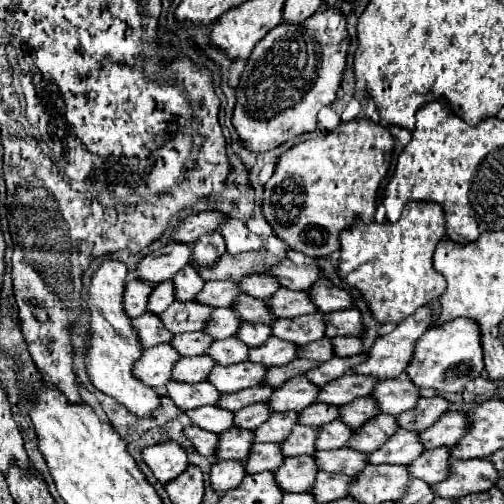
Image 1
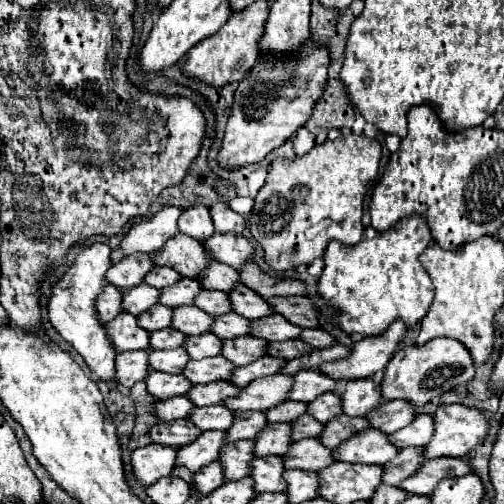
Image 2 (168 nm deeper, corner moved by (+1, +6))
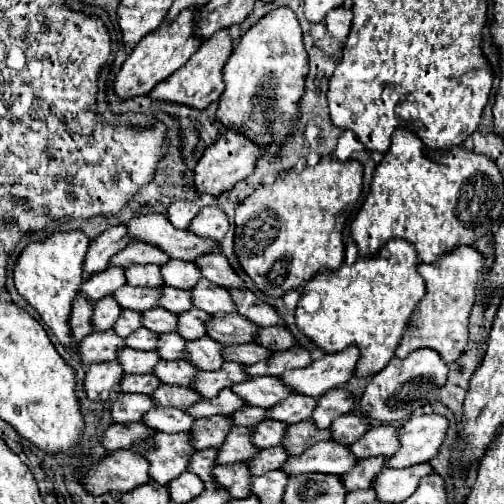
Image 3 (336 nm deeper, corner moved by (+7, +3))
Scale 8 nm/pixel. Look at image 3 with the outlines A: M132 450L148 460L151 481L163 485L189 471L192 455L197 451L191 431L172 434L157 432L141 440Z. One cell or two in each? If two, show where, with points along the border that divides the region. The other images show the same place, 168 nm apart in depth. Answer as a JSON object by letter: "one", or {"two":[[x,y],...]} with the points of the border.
{"A":"one"}

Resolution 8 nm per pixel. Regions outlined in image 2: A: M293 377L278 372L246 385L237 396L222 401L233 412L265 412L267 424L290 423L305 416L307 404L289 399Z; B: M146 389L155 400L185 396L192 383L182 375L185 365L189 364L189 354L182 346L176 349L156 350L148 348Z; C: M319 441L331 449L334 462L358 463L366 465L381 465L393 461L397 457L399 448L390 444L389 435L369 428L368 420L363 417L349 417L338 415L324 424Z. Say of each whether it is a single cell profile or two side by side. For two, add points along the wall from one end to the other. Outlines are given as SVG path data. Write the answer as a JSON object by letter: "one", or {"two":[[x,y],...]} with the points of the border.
{"A":{"two":[[288,398],[286,397],[280,403],[264,411]]},"B":{"two":[[149,370],[155,369],[181,374]]},"C":{"two":[[368,428],[353,432],[331,450]]}}

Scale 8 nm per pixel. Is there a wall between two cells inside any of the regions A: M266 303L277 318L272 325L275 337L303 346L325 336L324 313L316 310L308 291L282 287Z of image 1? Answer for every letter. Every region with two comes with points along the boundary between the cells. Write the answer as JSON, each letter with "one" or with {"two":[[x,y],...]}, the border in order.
{"A":{"two":[[316,311],[300,316],[279,317],[277,319]]}}

